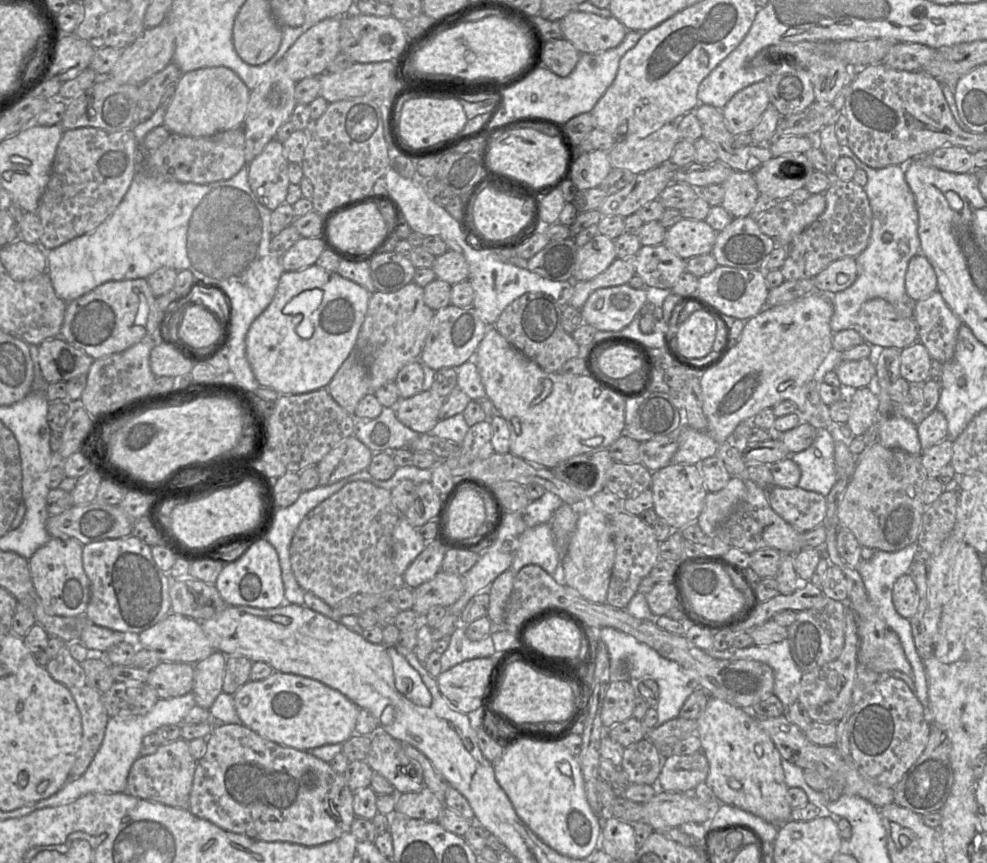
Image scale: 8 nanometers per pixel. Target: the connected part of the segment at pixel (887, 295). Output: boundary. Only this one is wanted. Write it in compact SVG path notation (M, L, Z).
M854 159L858 169L866 172L867 183L863 187L870 203L874 219L871 229L871 235L868 246L857 256L857 278L855 282L847 289L840 292L823 292L823 297L831 301L833 305L833 315L830 321L832 332L847 330L853 326L854 317L857 315L861 305L874 298L882 298L892 304L904 303L912 304L913 301L905 290L905 275L908 263L912 257L920 253L920 239L918 234L918 211L914 195L910 190L905 179L904 165L891 165L881 169L875 169L867 166L859 159Z

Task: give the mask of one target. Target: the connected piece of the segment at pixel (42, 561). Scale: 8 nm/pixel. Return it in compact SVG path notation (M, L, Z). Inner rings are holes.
M51 538L28 559L32 582L46 613L62 617L85 616L90 582L83 568L83 548L75 538Z

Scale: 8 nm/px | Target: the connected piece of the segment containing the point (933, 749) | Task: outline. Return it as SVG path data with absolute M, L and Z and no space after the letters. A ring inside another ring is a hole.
M931 727L925 750L893 787L895 804L919 815L939 811L948 797L954 783L954 772L950 762L951 743L947 735L938 728Z

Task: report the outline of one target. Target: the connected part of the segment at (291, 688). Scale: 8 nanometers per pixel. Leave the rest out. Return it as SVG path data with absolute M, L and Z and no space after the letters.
M278 671L263 680L247 681L233 698L243 725L271 742L301 751L343 744L355 733L360 711L344 694L320 681Z

